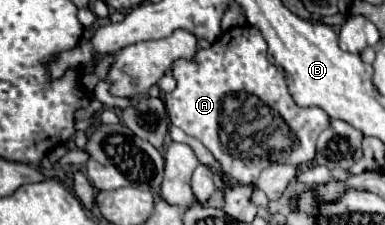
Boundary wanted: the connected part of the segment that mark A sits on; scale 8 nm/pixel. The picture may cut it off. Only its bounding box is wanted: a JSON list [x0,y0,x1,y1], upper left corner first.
[163,25,331,209]

